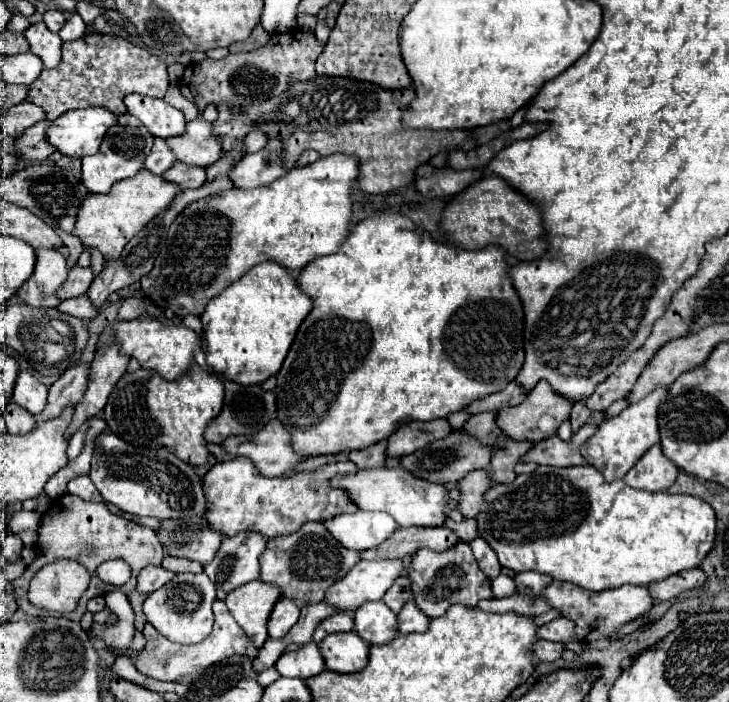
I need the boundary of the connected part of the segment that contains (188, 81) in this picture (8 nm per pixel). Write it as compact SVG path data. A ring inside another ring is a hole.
M283 33L271 35L271 41L251 53L227 55L225 59L205 59L201 63L193 63L185 69L183 81L179 81L183 97L193 101L199 111L207 105L215 105L219 117L215 121L215 131L223 139L223 151L235 143L235 139L243 139L249 131L261 127L259 121L253 121L249 115L239 115L237 109L263 103L279 97L287 87L295 81L311 81L315 77L315 61L321 55L323 45L315 39L315 35L303 33Z

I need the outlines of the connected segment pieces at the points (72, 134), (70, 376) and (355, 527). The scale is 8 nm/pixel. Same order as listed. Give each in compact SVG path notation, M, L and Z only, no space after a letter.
M85 107L63 113L47 131L47 141L69 157L85 157L99 151L105 131L117 123L117 115L105 107Z
M79 363L73 369L67 369L51 387L49 401L39 419L51 419L63 411L65 405L77 405L89 385L89 363Z
M357 511L353 515L343 513L335 519L325 521L325 525L331 535L335 535L339 543L343 543L343 547L357 551L381 545L397 529L395 519L381 511Z

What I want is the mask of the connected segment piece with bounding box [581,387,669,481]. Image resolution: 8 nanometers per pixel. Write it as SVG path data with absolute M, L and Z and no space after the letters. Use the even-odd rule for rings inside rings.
M657 387L651 391L645 399L631 403L623 413L617 417L611 417L599 425L595 435L583 445L581 455L593 465L595 469L603 471L605 479L623 479L625 473L637 463L637 459L651 449L655 443L659 443L659 423L657 423L657 411L661 401L667 397L669 387Z

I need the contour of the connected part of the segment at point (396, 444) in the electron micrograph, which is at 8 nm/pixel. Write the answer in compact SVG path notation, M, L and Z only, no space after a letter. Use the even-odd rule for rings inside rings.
M433 419L427 423L407 423L389 437L387 455L389 457L403 457L417 449L423 449L427 443L435 439L443 439L453 431L447 419Z

